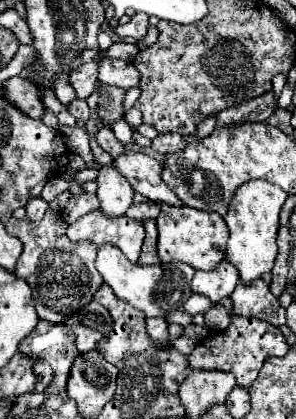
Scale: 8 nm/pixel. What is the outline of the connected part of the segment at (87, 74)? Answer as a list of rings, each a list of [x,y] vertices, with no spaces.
[[[90,60],[70,72],[70,84],[76,90],[76,98],[88,98],[94,92],[96,74],[98,74],[98,60]]]

